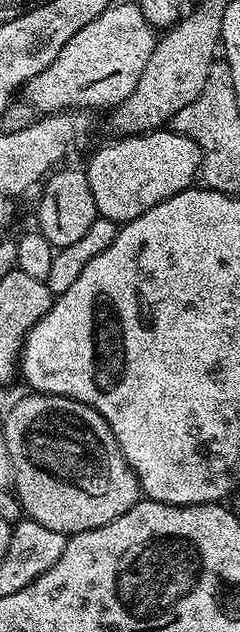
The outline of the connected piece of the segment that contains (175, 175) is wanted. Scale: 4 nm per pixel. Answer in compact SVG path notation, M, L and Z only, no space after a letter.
M171 128L154 129L150 133L120 135L116 141L108 141L86 164L90 191L94 195L96 212L101 217L117 223L138 219L150 207L178 195L197 180L200 172L200 151L186 134L173 132Z

